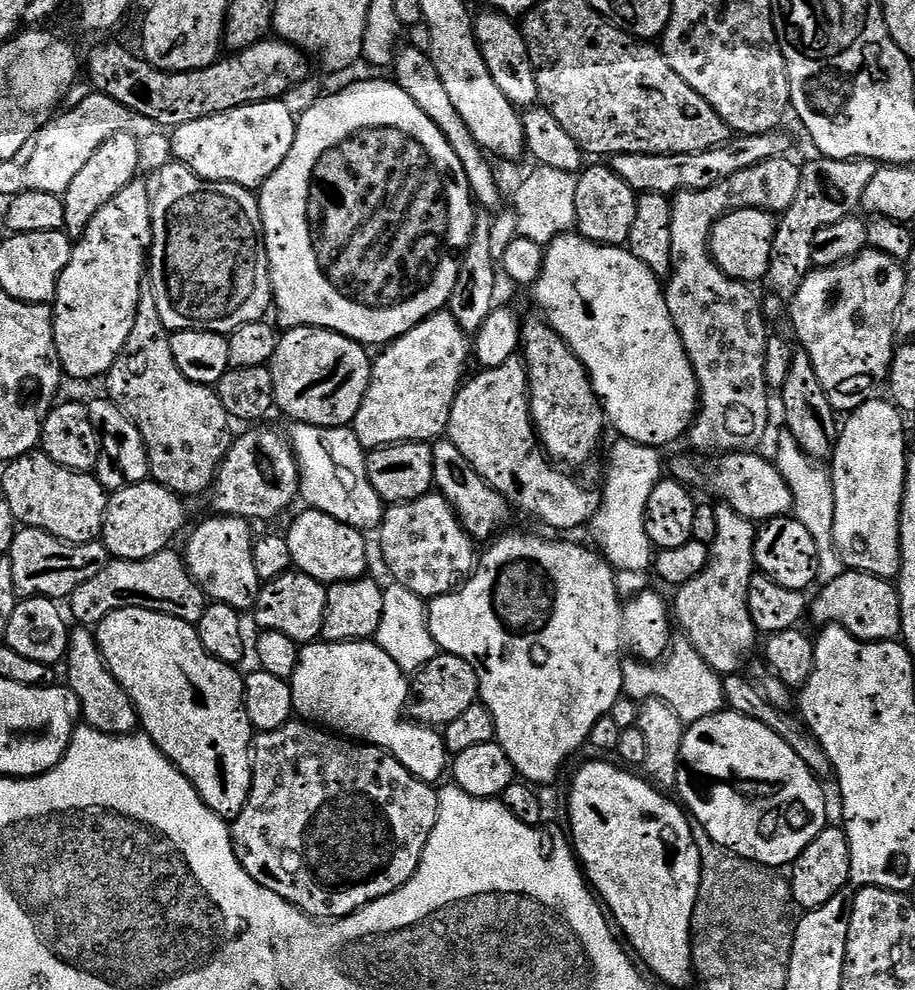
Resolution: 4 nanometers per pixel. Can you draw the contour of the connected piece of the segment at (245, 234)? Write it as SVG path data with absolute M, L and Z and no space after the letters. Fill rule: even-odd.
M169 162L160 172L160 177L156 180L156 188L154 184L154 191L150 196L150 203L152 206L152 246L150 249L150 291L154 294L154 298L158 302L158 314L162 314L162 323L172 332L181 332L182 330L202 330L203 332L219 332L221 334L231 334L238 326L246 326L250 322L258 322L267 317L269 308L273 307L274 297L272 295L272 273L268 271L268 251L264 245L264 223L260 217L260 201L247 188L239 188L237 184L215 184L213 180L204 180L200 176L196 176L185 166L185 164L178 164Z

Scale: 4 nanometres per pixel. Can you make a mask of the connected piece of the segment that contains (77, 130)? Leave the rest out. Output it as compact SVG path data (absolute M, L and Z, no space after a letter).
M93 91L91 95L78 101L69 112L61 111L53 115L48 125L36 133L30 144L30 152L36 155L36 168L30 162L24 164L28 190L43 190L46 194L63 197L70 182L74 182L78 170L82 170L82 166L90 162L90 158L98 150L98 146L106 142L106 138L129 132L131 136L144 142L147 141L147 136L158 132L158 125L154 121L126 110L126 106L114 102L114 98L106 98L97 91Z

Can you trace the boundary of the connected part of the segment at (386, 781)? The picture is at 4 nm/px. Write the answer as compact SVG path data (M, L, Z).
M290 722L278 730L261 732L255 737L252 753L252 785L248 801L243 810L231 821L232 849L246 874L258 882L266 890L278 894L286 902L290 902L298 911L312 917L317 922L335 922L346 916L352 916L360 908L365 908L378 898L386 898L386 894L394 894L418 870L422 854L426 850L426 842L430 842L430 834L440 817L440 793L431 783L420 781L414 774L406 770L402 763L395 760L390 752L374 745L357 743L341 735L325 731L321 727L313 727L305 722Z

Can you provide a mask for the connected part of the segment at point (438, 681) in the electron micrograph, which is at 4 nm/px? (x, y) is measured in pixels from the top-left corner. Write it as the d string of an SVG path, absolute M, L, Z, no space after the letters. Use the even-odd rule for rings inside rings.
M440 652L421 672L411 677L411 695L407 702L407 715L418 724L433 729L443 729L454 718L458 718L472 704L477 703L480 694L478 674L466 658L458 658L449 652Z

